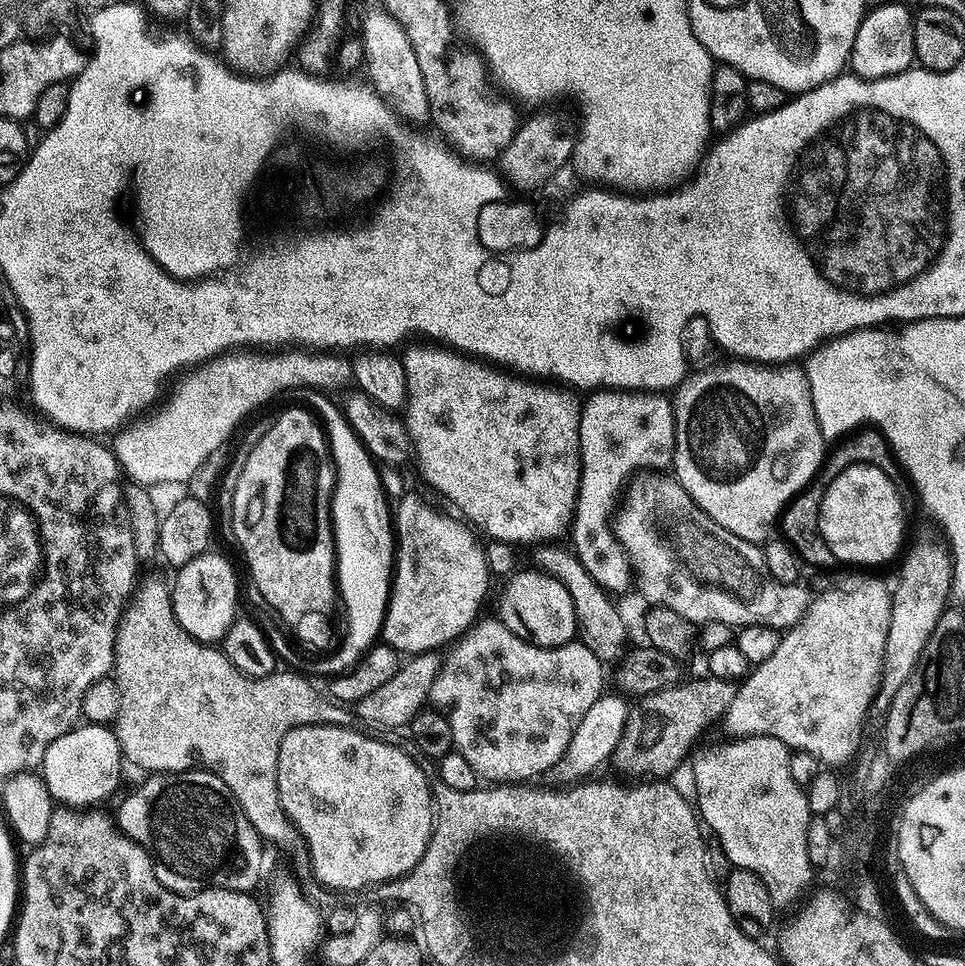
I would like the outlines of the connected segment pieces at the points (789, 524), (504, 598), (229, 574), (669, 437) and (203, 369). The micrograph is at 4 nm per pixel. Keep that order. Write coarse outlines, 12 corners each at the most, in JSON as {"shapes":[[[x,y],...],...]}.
{"shapes":[[[875,427],[825,455],[816,479],[784,505],[779,531],[805,565],[837,563],[820,533],[824,490],[855,464],[910,484]],[[517,570],[498,619],[543,648],[577,639],[570,590],[543,570]],[[215,550],[175,569],[186,634],[223,641],[238,618],[236,572]],[[602,388],[580,406],[571,547],[630,588],[610,517],[641,470],[671,465],[672,401]],[[232,350],[114,436],[136,486],[184,484],[244,416],[352,380],[344,354]]]}

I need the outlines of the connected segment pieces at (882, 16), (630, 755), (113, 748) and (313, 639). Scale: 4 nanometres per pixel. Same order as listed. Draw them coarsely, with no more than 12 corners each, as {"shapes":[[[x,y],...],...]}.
{"shapes":[[[869,7],[850,68],[862,80],[913,67],[913,9]],[[730,680],[639,697],[610,764],[666,778],[734,702]],[[84,722],[50,742],[42,775],[57,805],[115,794],[115,731]],[[304,406],[248,449],[234,543],[297,638],[333,647],[336,469]]]}

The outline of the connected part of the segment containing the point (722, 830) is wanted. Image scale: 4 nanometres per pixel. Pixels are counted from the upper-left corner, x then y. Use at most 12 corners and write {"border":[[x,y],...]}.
{"border":[[778,738],[692,764],[699,819],[732,868],[791,909],[814,815]]}

